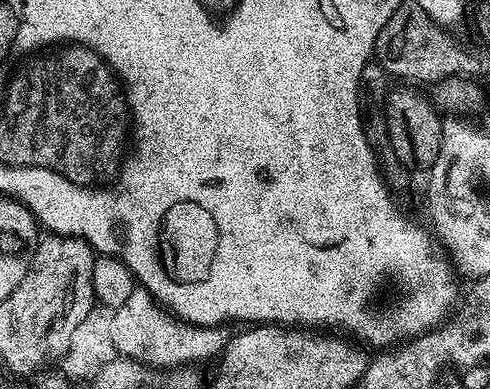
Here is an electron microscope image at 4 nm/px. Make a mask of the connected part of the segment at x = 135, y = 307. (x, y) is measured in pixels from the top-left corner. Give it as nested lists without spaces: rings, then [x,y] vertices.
[[[135,286],[128,300],[111,312],[111,338],[117,354],[138,361],[147,368],[171,369],[199,364],[198,361],[217,358],[230,338],[227,326],[192,325],[167,313],[150,292]]]

